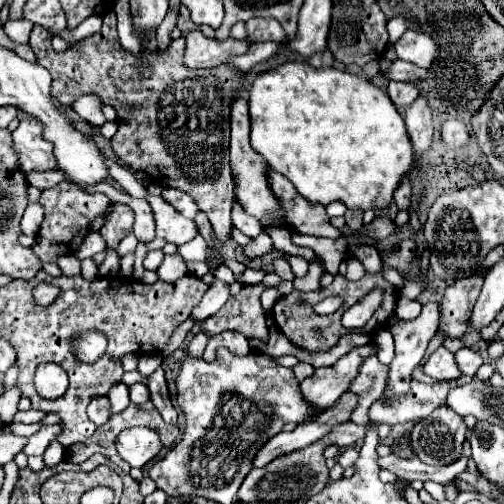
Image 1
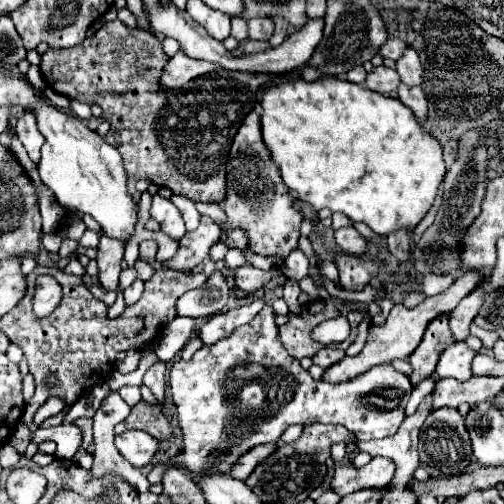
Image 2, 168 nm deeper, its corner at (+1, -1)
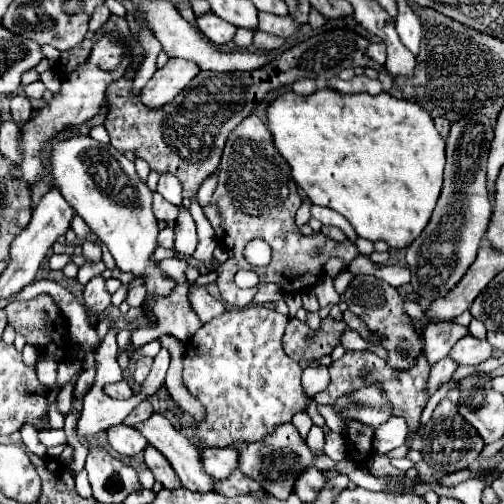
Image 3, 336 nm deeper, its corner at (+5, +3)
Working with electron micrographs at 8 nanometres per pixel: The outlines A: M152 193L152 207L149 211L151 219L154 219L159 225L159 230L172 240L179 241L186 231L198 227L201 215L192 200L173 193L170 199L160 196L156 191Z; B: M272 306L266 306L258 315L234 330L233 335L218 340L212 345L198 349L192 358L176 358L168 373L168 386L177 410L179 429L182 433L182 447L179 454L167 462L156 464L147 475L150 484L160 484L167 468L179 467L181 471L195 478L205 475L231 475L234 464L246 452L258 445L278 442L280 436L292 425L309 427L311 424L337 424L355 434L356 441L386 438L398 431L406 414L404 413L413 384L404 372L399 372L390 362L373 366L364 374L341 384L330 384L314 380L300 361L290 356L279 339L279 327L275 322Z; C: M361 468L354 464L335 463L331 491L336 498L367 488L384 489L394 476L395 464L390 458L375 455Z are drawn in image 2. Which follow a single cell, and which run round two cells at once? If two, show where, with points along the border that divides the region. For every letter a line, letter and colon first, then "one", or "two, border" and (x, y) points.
A: two, border (170, 199), (171, 203), (179, 211), (187, 230)
B: one
C: one

